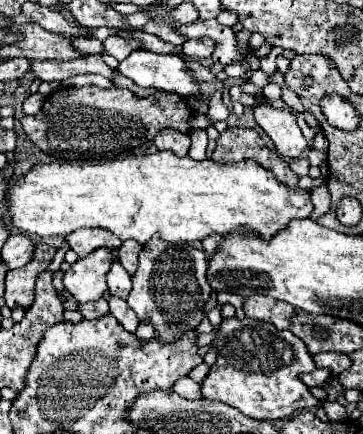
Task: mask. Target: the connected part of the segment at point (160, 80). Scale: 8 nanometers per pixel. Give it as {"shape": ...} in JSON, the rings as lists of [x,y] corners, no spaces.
{"shape":[[[133,50],[119,62],[119,74],[131,78],[141,88],[157,88],[179,96],[197,94],[197,80],[177,54],[155,54],[149,50]]]}

